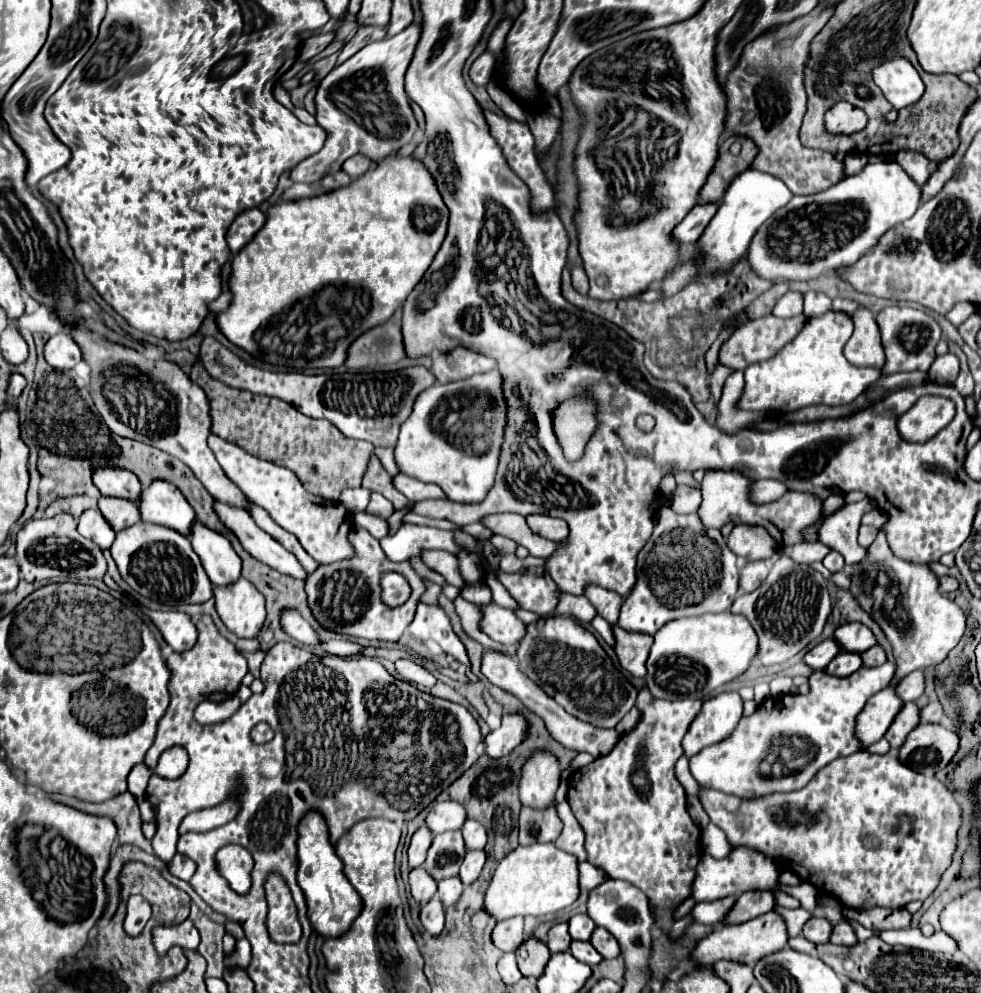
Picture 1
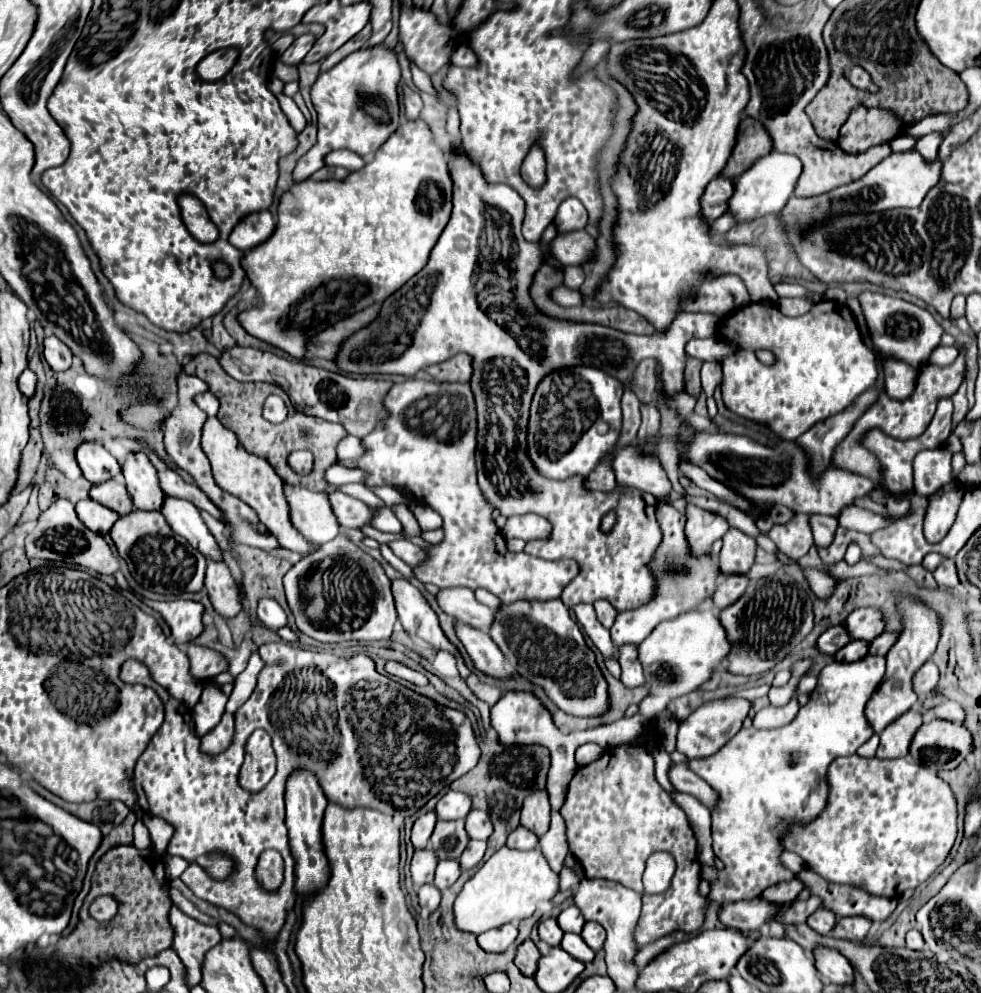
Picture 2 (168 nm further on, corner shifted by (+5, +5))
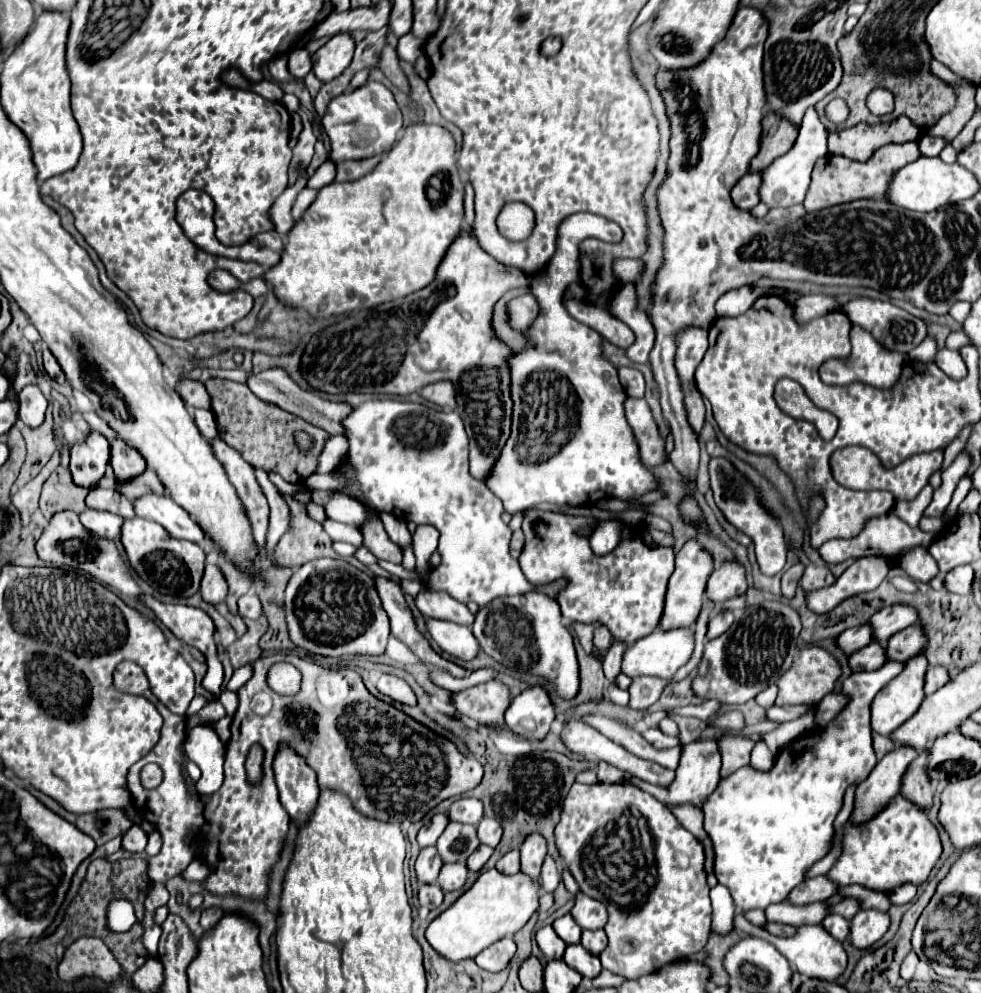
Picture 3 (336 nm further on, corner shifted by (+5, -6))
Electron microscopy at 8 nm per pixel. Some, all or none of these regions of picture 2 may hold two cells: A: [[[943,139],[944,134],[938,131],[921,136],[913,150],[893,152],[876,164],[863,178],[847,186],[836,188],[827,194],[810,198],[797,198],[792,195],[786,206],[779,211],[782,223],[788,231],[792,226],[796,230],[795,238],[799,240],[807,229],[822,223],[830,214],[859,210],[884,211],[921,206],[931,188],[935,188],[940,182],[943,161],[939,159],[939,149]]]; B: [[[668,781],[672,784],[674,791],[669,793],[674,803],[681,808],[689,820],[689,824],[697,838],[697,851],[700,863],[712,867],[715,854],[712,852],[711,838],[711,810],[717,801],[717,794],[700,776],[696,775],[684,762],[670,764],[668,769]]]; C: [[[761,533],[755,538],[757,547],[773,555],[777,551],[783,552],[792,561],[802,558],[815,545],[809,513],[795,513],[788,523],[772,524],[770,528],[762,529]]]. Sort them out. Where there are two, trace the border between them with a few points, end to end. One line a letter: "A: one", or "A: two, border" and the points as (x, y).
A: two, border (913, 150), (915, 149), (925, 159), (938, 159)
B: two, border (674, 791), (691, 793), (710, 811)
C: two, border (768, 529), (766, 534), (778, 550)

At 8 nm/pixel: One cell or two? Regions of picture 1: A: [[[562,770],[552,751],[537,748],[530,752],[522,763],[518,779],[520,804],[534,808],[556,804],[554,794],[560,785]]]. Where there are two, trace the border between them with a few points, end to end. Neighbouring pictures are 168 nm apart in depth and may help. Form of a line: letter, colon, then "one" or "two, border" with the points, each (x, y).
A: one

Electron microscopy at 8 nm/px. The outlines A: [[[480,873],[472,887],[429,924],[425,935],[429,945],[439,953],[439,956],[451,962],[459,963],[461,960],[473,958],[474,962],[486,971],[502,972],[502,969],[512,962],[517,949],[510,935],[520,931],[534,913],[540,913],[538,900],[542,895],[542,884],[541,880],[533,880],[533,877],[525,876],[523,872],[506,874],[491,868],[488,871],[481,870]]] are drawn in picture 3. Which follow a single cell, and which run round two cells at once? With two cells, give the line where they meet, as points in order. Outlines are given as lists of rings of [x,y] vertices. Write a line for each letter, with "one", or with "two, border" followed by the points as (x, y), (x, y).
A: two, border (509, 937), (503, 936), (495, 940), (472, 957)

